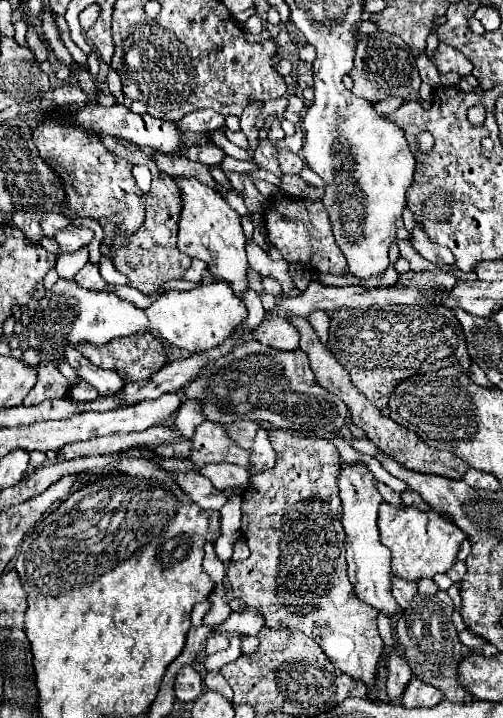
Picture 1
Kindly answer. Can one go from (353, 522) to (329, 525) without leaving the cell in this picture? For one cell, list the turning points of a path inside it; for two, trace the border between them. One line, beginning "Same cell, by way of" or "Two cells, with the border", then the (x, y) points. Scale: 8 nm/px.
Two cells, with the border (341, 469), (340, 475), (338, 476), (338, 486), (339, 497), (342, 503), (342, 526), (345, 532), (344, 548), (347, 562), (347, 573), (349, 578)

